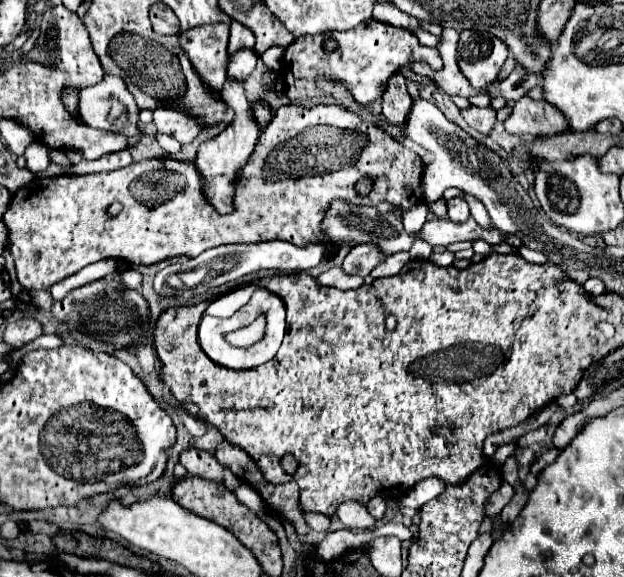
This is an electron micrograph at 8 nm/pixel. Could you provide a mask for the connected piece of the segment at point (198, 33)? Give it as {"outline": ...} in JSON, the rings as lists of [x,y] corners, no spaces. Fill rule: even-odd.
{"outline":[[[202,24],[182,32],[178,38],[180,48],[188,56],[202,84],[206,84],[212,94],[220,94],[228,66],[228,24]]]}

